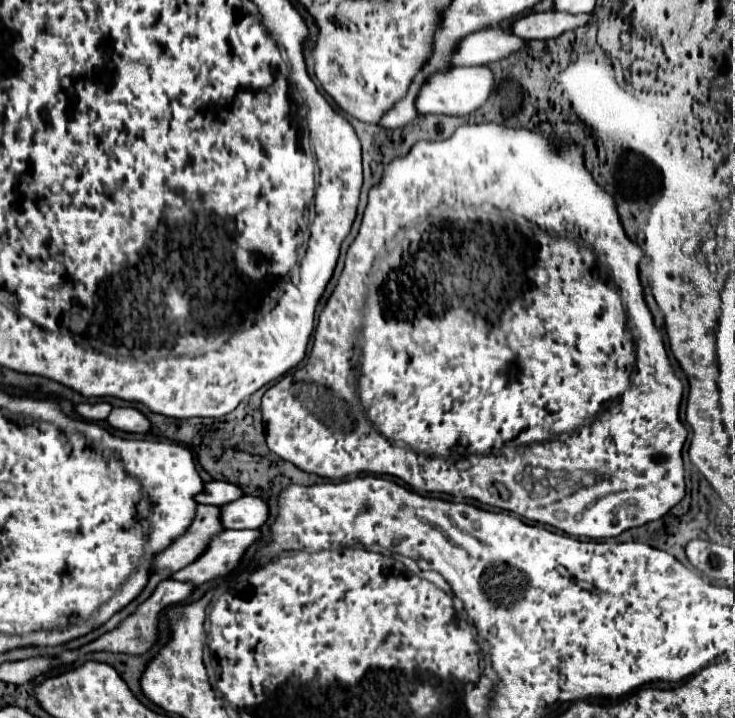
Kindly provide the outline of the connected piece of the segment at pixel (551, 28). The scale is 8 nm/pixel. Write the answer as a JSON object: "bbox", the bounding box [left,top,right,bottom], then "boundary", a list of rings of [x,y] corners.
{"bbox":[511,10,587,40],"boundary":[[[549,10],[549,12],[531,12],[515,20],[511,32],[515,32],[519,38],[525,38],[525,40],[549,40],[549,38],[561,36],[563,32],[575,30],[583,24],[587,24],[585,14],[573,16],[567,12]]]}

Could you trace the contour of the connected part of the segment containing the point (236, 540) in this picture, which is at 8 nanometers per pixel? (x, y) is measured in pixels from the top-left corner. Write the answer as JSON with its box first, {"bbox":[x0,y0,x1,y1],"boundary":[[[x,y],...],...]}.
{"bbox":[173,530,259,584],"boundary":[[[223,530],[219,536],[215,536],[215,540],[209,544],[207,552],[199,560],[175,572],[173,578],[193,584],[225,578],[239,566],[245,550],[259,538],[259,530]]]}

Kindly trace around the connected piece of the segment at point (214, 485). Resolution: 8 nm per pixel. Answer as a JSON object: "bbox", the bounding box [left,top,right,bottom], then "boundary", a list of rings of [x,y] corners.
{"bbox":[197,482,243,506],"boundary":[[[209,482],[205,484],[205,490],[197,496],[199,504],[213,504],[213,506],[223,506],[229,502],[235,502],[243,496],[243,492],[239,488],[235,488],[233,484],[227,482]]]}

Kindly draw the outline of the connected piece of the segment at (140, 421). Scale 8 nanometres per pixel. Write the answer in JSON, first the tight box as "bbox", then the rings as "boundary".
{"bbox":[107,408,151,434],"boundary":[[[113,408],[107,422],[123,432],[135,432],[135,434],[145,434],[151,428],[151,422],[137,410],[137,408]]]}

